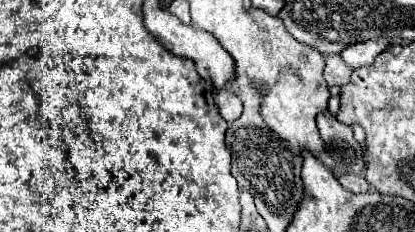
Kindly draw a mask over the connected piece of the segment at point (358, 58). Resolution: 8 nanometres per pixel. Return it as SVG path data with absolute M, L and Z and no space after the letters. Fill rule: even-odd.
M375 39L375 41L363 41L363 43L357 43L357 45L351 45L347 47L343 53L341 53L341 59L353 67L353 69L359 69L359 67L365 67L365 65L371 65L375 61L375 57L379 53L383 53L389 45L389 39Z

